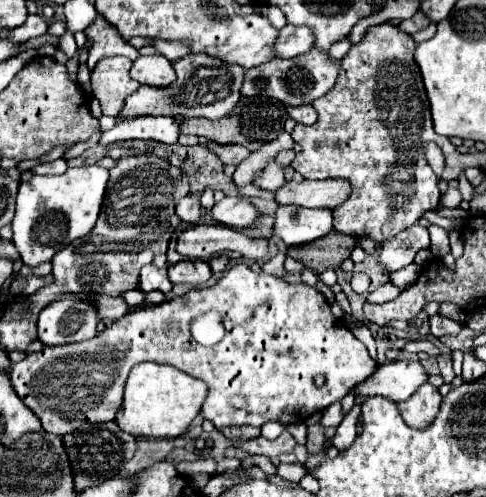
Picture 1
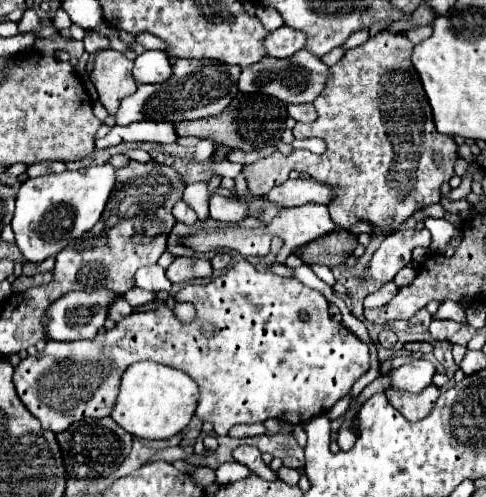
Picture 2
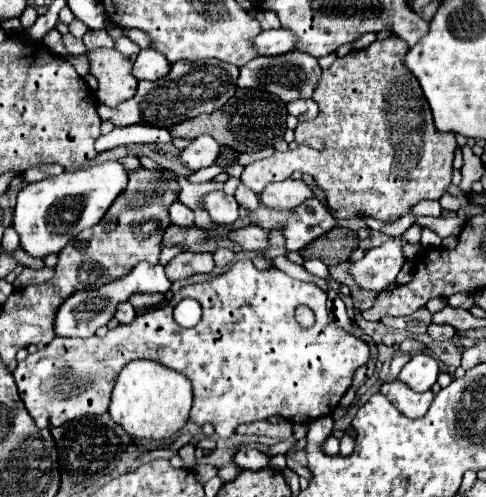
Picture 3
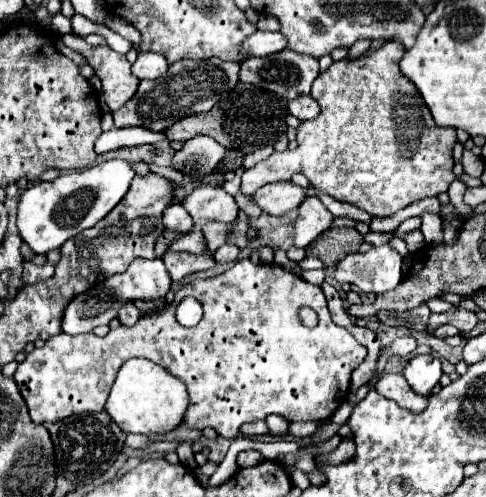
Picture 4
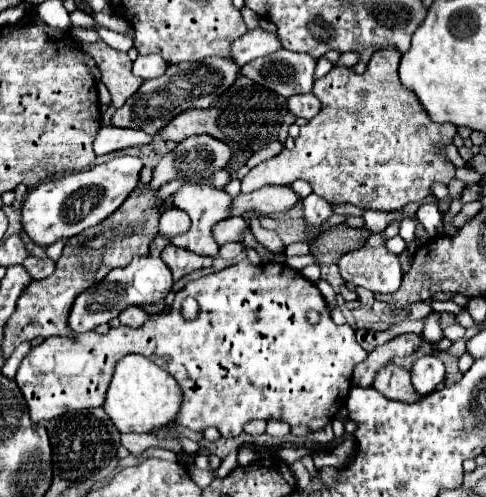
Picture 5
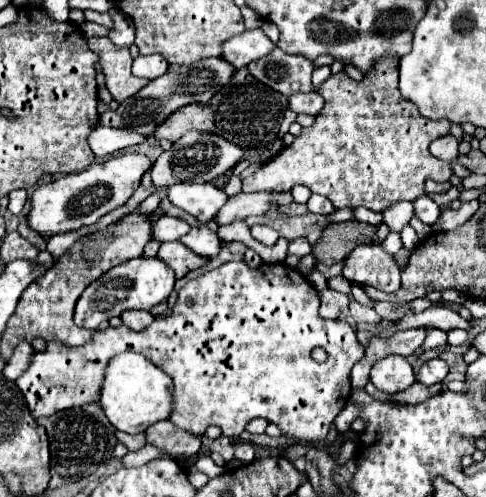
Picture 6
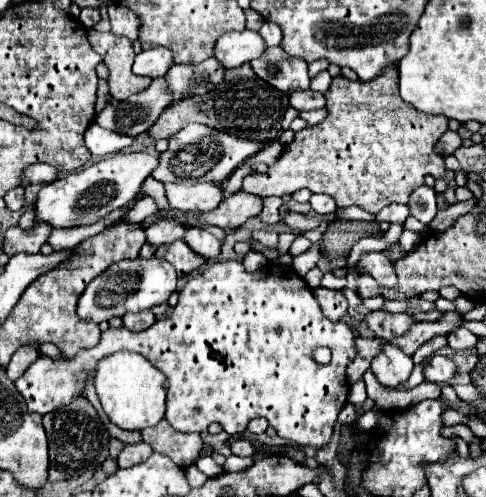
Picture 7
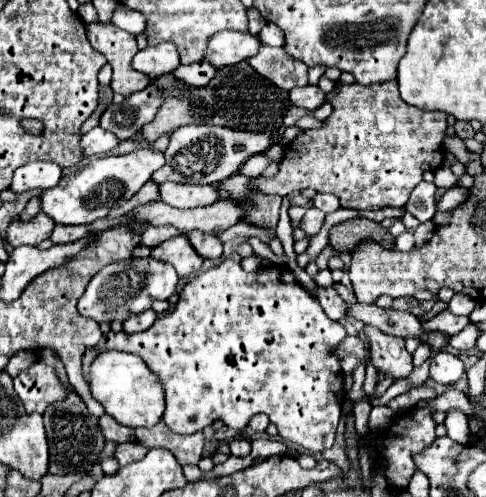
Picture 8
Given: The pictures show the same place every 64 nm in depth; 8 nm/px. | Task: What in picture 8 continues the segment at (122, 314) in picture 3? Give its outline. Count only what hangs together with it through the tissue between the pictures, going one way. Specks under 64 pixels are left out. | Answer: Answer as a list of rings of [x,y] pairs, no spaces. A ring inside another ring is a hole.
[[[150,308],[148,312],[142,312],[142,314],[136,314],[136,316],[130,316],[128,320],[124,320],[124,332],[128,334],[136,334],[136,332],[144,332],[148,330],[154,322],[156,322],[156,312]]]

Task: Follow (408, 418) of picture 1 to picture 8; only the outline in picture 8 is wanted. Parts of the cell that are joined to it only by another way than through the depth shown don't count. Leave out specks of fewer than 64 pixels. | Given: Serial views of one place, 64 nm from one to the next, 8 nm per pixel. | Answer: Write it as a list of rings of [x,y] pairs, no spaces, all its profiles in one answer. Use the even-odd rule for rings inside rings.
[[[364,326],[366,340],[370,344],[370,362],[376,370],[382,370],[394,378],[404,378],[412,372],[412,356],[404,348],[404,340],[388,336],[378,328]]]

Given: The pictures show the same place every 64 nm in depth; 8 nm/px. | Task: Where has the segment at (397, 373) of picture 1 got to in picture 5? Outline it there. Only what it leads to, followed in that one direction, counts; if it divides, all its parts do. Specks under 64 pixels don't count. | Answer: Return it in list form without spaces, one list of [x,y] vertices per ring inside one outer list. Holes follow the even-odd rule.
[[[424,356],[414,362],[412,366],[412,384],[418,394],[430,394],[440,382],[444,382],[446,370],[438,356]]]

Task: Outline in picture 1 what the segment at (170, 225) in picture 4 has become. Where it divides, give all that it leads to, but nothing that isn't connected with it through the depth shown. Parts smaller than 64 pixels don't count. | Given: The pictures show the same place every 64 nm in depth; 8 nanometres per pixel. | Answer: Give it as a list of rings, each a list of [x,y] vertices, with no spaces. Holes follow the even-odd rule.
[[[186,196],[182,198],[178,204],[176,204],[176,216],[182,220],[182,222],[188,222],[188,224],[198,224],[200,220],[200,204],[198,200]]]

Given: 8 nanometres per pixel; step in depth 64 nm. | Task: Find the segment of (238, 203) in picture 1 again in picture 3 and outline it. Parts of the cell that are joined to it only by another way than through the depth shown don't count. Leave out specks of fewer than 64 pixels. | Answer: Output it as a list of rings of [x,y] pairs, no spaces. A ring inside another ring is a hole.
[[[222,190],[204,194],[202,206],[216,224],[232,224],[238,218],[238,204],[234,196],[224,194]]]

